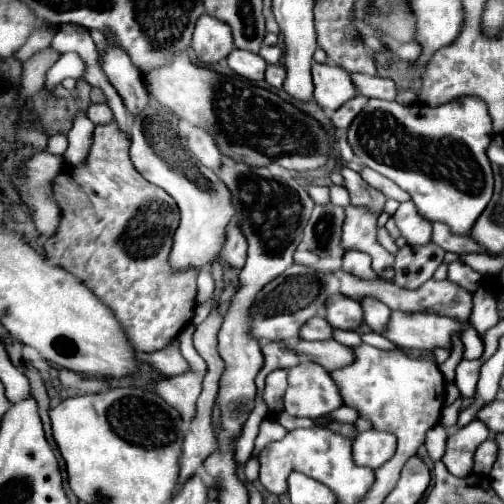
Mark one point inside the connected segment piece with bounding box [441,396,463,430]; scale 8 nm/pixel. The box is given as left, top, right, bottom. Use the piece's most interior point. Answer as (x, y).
(449, 416)

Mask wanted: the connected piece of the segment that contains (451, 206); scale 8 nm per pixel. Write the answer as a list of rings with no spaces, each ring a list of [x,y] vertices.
[[[457,98],[435,108],[421,106],[419,102],[403,106],[399,102],[369,100],[365,110],[353,118],[347,130],[347,140],[363,166],[393,180],[411,196],[423,218],[445,222],[453,234],[469,234],[469,226],[473,226],[477,214],[485,210],[493,196],[491,164],[485,158],[493,134],[493,122],[481,98]]]

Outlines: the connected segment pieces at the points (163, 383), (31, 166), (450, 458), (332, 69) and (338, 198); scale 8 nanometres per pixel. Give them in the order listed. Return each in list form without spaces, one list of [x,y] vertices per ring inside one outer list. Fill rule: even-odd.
[[[191,324],[179,334],[181,352],[193,370],[181,376],[167,376],[161,380],[153,380],[145,386],[149,392],[163,396],[173,408],[177,408],[185,422],[191,422],[195,418],[197,398],[201,394],[201,382],[207,368],[205,360],[199,356],[199,352],[193,346],[193,332],[195,332],[195,326]]]
[[[39,152],[25,162],[23,178],[13,180],[15,186],[23,190],[25,204],[33,210],[33,220],[41,238],[51,238],[59,224],[59,208],[51,198],[51,182],[63,168],[65,160],[61,156]]]
[[[473,420],[471,424],[451,432],[447,440],[447,450],[443,456],[443,464],[453,476],[465,478],[473,472],[473,456],[481,442],[485,442],[491,436],[489,428],[483,426],[483,422]]]
[[[313,64],[313,84],[315,84],[315,102],[323,110],[337,110],[341,108],[349,98],[353,98],[355,88],[351,86],[351,78],[347,70],[341,70],[339,66],[331,64]]]
[[[329,186],[329,198],[331,198],[331,204],[343,206],[343,208],[349,206],[349,194],[343,186]]]

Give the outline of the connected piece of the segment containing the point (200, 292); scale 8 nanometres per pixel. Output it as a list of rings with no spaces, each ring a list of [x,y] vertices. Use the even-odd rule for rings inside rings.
[[[201,270],[197,278],[197,304],[205,304],[211,298],[213,288],[215,288],[215,282],[211,274],[207,270]]]

